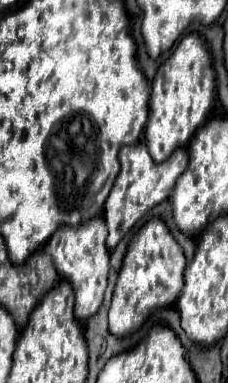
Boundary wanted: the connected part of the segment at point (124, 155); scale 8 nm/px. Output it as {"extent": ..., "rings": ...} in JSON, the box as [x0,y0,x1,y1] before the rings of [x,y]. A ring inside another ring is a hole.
{"extent":[104,143,188,249],"rings":[[[138,143],[138,145],[128,145],[120,149],[120,175],[112,187],[112,193],[106,199],[104,205],[104,221],[108,225],[108,239],[106,245],[108,249],[114,249],[120,239],[158,203],[162,203],[164,199],[170,197],[172,189],[174,189],[174,181],[178,181],[178,177],[186,171],[188,165],[188,149],[178,149],[172,153],[172,157],[166,159],[166,163],[156,163],[146,145]]]}

